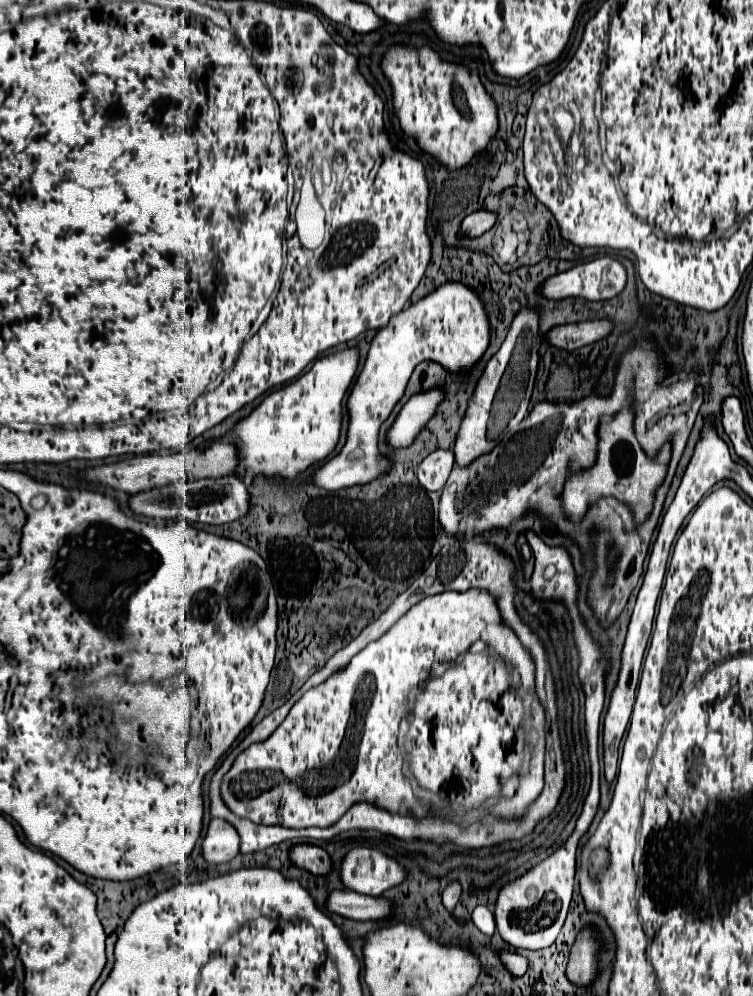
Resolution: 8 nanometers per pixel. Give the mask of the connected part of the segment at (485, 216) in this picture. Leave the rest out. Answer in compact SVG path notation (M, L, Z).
M474 211L472 215L468 215L464 221L462 221L462 227L460 227L460 233L468 235L468 237L478 237L482 235L484 231L492 229L494 223L496 223L496 213L494 211Z

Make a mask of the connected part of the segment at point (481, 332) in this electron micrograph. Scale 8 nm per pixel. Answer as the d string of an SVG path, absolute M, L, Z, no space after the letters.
M442 283L438 291L432 291L428 297L422 297L392 317L390 323L372 339L364 369L348 397L348 441L338 455L334 455L324 467L316 469L314 483L334 491L352 485L366 485L380 475L390 473L394 461L380 453L378 431L390 417L394 405L404 397L414 367L422 361L434 361L444 365L448 373L462 375L462 371L468 373L482 359L488 345L488 313L484 311L484 303L480 303L480 295L472 291L472 287L464 287L464 283Z

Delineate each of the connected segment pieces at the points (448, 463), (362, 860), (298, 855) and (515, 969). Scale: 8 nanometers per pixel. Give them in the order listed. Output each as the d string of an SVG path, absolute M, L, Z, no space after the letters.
M436 449L430 453L420 465L417 465L416 475L420 485L426 491L440 491L454 466L452 450Z
M356 847L342 861L340 877L346 889L378 897L382 891L402 883L404 871L394 859L382 855L378 849Z
M294 845L290 851L290 859L294 865L314 873L314 875L328 875L332 869L330 855L314 845Z
M502 949L498 951L498 957L512 977L522 977L528 971L528 959L518 955L514 949Z

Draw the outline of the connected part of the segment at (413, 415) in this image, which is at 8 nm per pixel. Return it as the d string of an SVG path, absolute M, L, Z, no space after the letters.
M438 389L410 397L410 401L402 407L398 419L394 421L392 429L388 431L388 443L392 447L410 445L418 435L418 431L432 419L442 399L444 399L444 391L438 391Z

